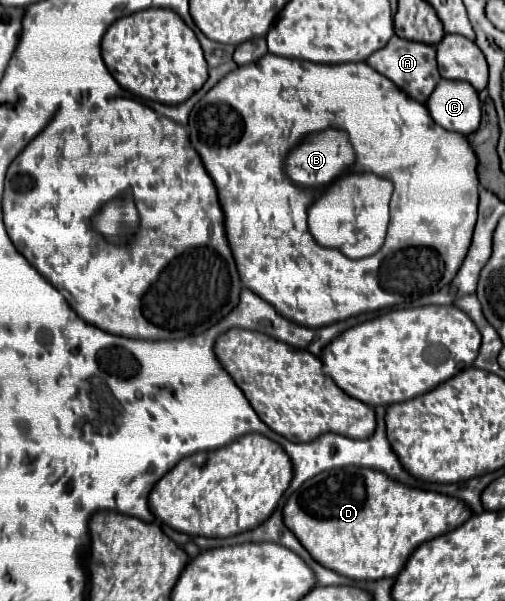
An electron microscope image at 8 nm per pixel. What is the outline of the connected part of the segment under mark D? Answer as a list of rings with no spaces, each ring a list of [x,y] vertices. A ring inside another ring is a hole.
[[[348,466],[304,482],[288,496],[282,516],[284,526],[328,570],[352,580],[380,580],[396,578],[420,542],[456,530],[470,518],[470,510],[458,498],[408,488],[378,470]]]

